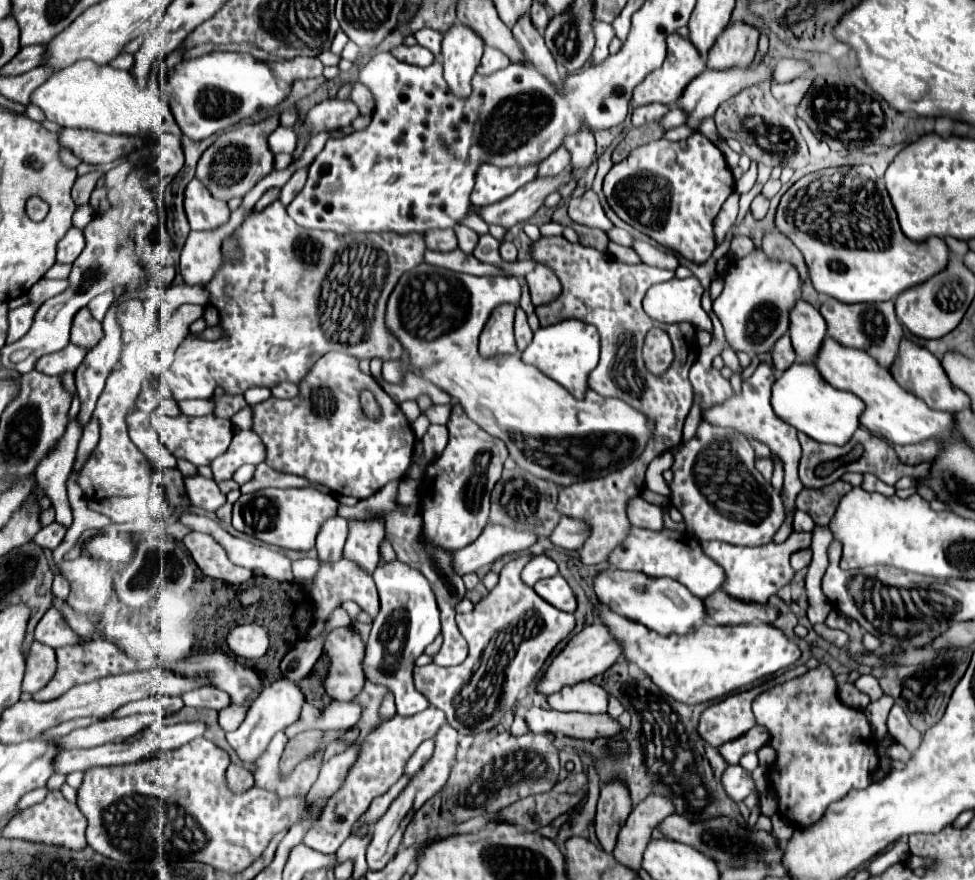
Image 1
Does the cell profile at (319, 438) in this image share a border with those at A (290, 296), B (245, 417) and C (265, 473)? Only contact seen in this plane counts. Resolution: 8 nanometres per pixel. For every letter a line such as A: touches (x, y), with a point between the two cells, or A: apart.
A: touches (323, 355)
B: touches (251, 417)
C: touches (288, 472)

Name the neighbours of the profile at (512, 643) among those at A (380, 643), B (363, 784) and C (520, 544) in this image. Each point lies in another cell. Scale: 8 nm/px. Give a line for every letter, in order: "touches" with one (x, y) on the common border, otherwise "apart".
A: touches (416, 688)
B: touches (441, 710)
C: touches (519, 553)

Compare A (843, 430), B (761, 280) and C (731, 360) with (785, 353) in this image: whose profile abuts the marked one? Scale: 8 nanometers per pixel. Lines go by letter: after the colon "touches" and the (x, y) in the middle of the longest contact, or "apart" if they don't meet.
A: touches (786, 368)
B: touches (777, 341)
C: apart

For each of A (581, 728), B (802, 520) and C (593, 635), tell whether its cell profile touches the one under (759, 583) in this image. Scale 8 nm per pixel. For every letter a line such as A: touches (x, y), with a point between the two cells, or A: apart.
A: apart
B: touches (802, 531)
C: apart

